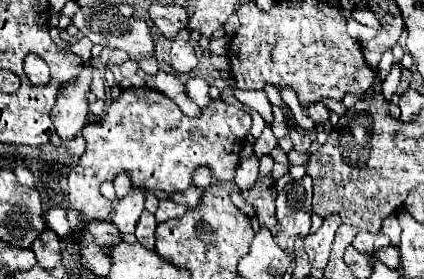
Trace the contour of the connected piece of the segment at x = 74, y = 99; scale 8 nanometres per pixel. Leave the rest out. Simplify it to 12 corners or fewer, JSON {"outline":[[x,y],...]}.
{"outline":[[84,67],[62,86],[50,112],[60,140],[74,140],[86,126],[86,94]]}

